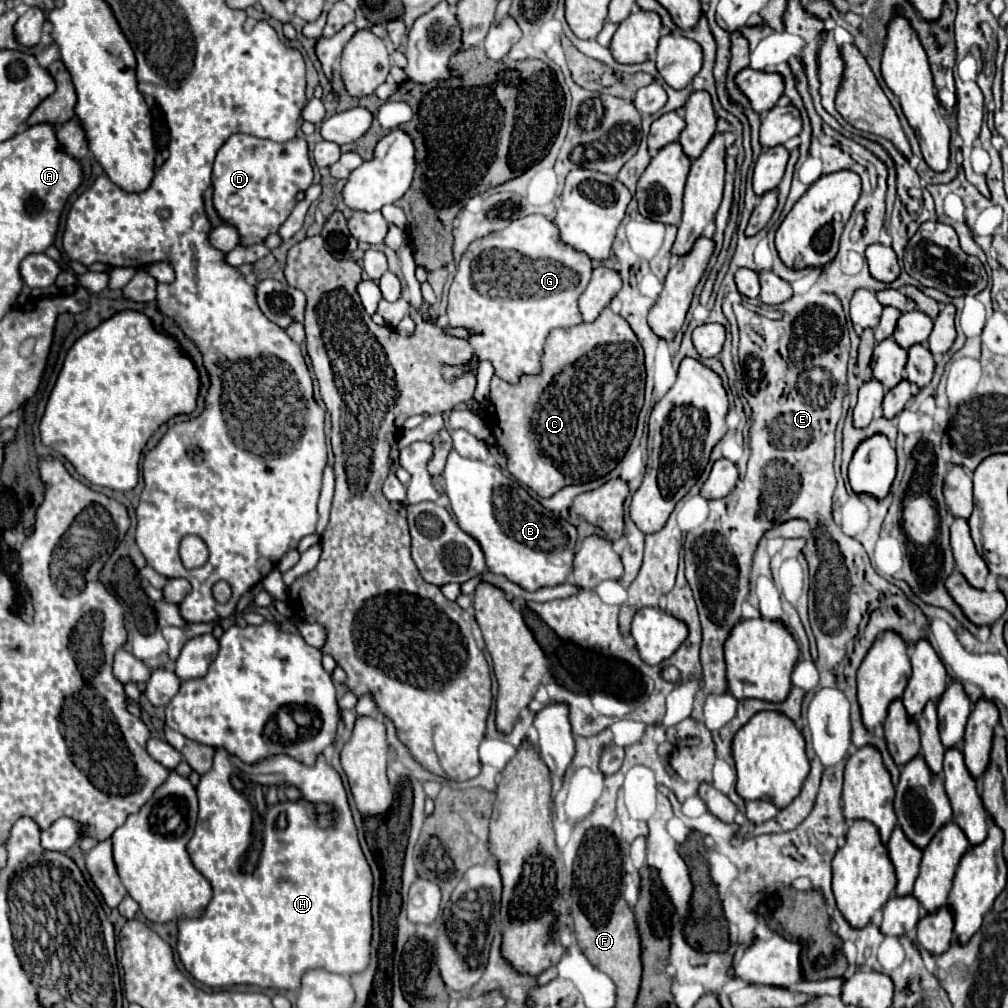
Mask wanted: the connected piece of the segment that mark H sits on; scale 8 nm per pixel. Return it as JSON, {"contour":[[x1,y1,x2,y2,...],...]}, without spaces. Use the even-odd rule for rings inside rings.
{"contour":[[219,747,219,749,215,749,211,771,203,773,199,779,199,785,197,785,199,817,197,817,195,833,193,833,191,841,187,843,187,853,191,857,193,865,197,867,197,871,201,871,201,875,205,875,205,879,211,883,213,897,211,897,207,909,199,917,183,917,177,921,177,953,179,953,183,967,199,983,213,989,223,989,229,985,257,985,262,989,287,989,287,991,299,989,301,975,307,969,325,969,325,971,341,973,341,975,353,975,353,973,363,971,369,965,369,953,371,953,373,877,371,877,371,869,369,869,365,855,357,841,357,829,353,825,351,809,347,803,347,793,343,789,339,773,325,761,323,755,317,757,315,765,311,765,311,767,289,755,271,755,259,763,247,765,247,769,255,769,255,773,267,773,267,775,255,775,255,773,241,771,237,765,231,763,229,753],[271,789,275,789,275,797,289,797,289,791,299,791,299,795,297,795,299,799,297,801,287,799,287,801,277,801,273,805,267,805,267,797,273,795,273,793,269,793],[315,803,325,803,331,809,331,821,327,825,321,825,319,815,315,811]]}

